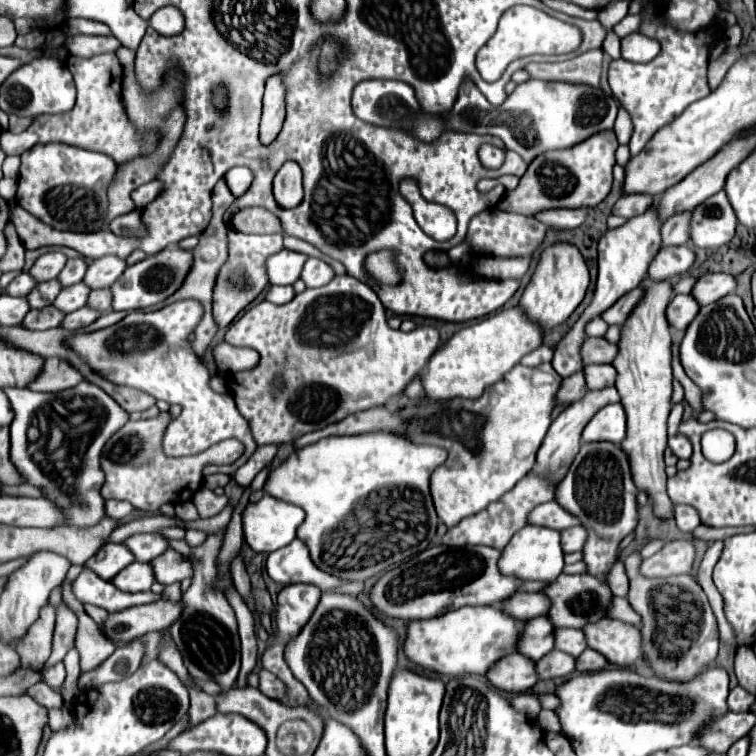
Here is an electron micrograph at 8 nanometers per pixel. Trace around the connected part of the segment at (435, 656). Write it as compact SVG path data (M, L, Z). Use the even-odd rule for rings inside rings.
M465 606L429 620L411 620L405 654L423 668L449 676L485 674L501 658L517 652L525 624L525 620L513 618L501 606Z

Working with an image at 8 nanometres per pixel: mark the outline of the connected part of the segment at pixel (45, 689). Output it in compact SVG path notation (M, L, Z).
M43 682L33 684L33 686L27 690L27 694L29 694L33 700L37 700L41 706L45 706L45 708L63 706L63 698L61 698L59 694L55 694L55 692L53 692L47 684L43 684Z

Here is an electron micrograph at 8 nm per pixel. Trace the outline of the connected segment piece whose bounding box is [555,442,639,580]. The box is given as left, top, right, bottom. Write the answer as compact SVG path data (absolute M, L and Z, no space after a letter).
M611 442L583 444L573 460L567 476L555 488L555 498L565 510L573 512L589 532L589 540L583 548L589 574L605 580L613 562L619 556L619 542L629 536L637 526L637 488L631 476L629 456L625 450Z

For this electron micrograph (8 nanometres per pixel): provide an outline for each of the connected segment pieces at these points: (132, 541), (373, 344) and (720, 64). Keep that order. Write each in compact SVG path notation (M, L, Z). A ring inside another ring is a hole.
M135 534L125 540L125 546L129 546L137 562L151 562L169 550L169 540L161 534Z
M335 276L327 286L305 290L291 302L277 306L261 302L247 310L239 320L231 324L225 334L225 342L231 346L255 348L261 360L255 370L233 374L227 382L229 392L235 398L239 412L247 418L255 442L261 444L287 444L307 432L325 428L327 424L341 422L343 418L387 404L393 396L399 396L405 386L425 368L429 356L439 346L439 332L433 326L419 326L413 332L391 330L385 320L385 308L377 292L365 282L351 276ZM283 374L285 390L279 398L273 398L273 378Z
M740 46L729 47L719 58L709 62L707 79L711 90L714 90L722 82L729 68L740 55Z

